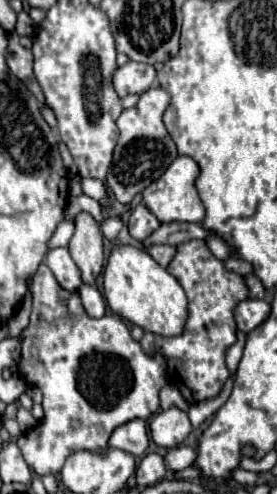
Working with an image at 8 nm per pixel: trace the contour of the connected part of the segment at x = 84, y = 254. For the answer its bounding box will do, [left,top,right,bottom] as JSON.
[69,212,105,284]

